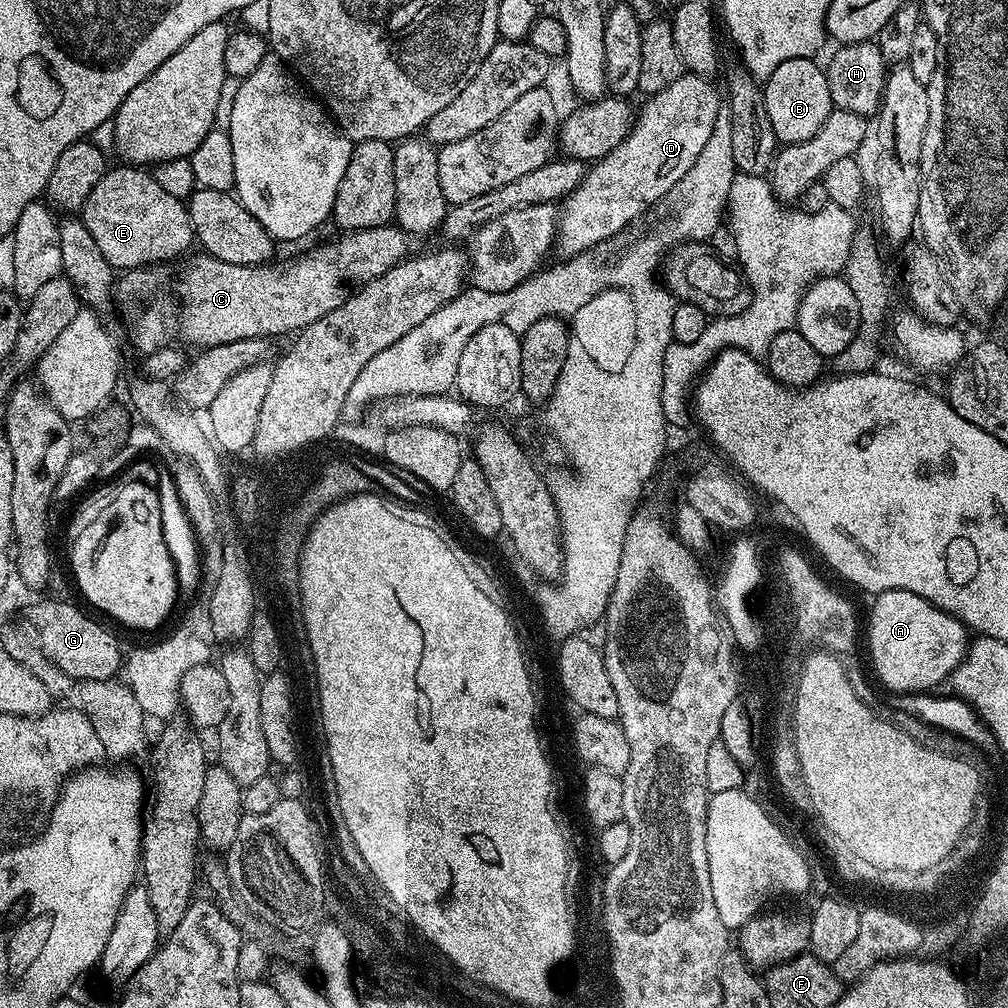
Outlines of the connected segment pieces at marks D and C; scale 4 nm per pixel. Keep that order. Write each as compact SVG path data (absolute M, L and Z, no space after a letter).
M685 74L643 103L648 112L641 107L638 114L648 116L648 120L644 120L644 124L638 124L640 132L631 129L624 143L619 144L602 159L595 161L585 173L579 186L561 203L554 245L557 254L559 252L560 255L570 258L600 242L608 241L644 213L648 206L667 197L673 186L685 176L686 170L694 166L694 162L702 154L702 146L706 146L706 141L710 139L716 120L722 116L720 96L712 83L709 77L697 76L696 79L690 80Z
M385 226L383 228L363 228L357 232L344 232L341 240L332 240L329 244L320 244L317 248L309 250L305 256L300 256L297 260L292 260L289 264L280 264L277 268L268 268L272 266L249 266L246 264L231 264L230 262L222 262L218 258L207 254L199 254L184 269L181 270L180 276L178 272L178 332L182 337L185 336L192 344L197 344L197 349L203 350L213 348L214 346L222 346L230 342L238 342L246 338L273 338L272 336L284 336L295 334L300 329L310 326L314 322L318 322L318 318L322 318L326 314L330 314L330 310L338 310L338 306L342 306L342 302L346 302L355 294L362 286L366 286L370 282L374 282L378 278L382 278L382 274L386 274L386 270L390 270L394 266L398 266L403 260L409 259L408 243L410 237L398 226Z

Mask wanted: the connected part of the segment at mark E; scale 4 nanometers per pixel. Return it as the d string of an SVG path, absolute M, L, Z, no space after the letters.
M123 166L124 168L112 168L109 167L107 171L105 171L104 177L98 182L98 186L94 186L94 190L90 190L90 198L86 198L86 202L84 203L84 207L82 209L82 219L84 221L84 225L86 226L86 230L90 230L90 234L94 238L94 242L98 242L98 250L102 250L102 254L106 257L106 262L110 262L110 266L114 270L127 270L130 268L142 268L145 266L156 266L161 262L168 262L164 260L172 260L175 256L180 256L184 251L187 250L188 247L193 247L194 244L194 233L192 231L192 223L190 222L190 214L188 213L188 205L185 201L179 200L178 198L174 198L171 194L166 194L166 190L162 190L162 186L158 186L158 182L154 182L154 178L152 177L151 171L145 170L140 166Z

